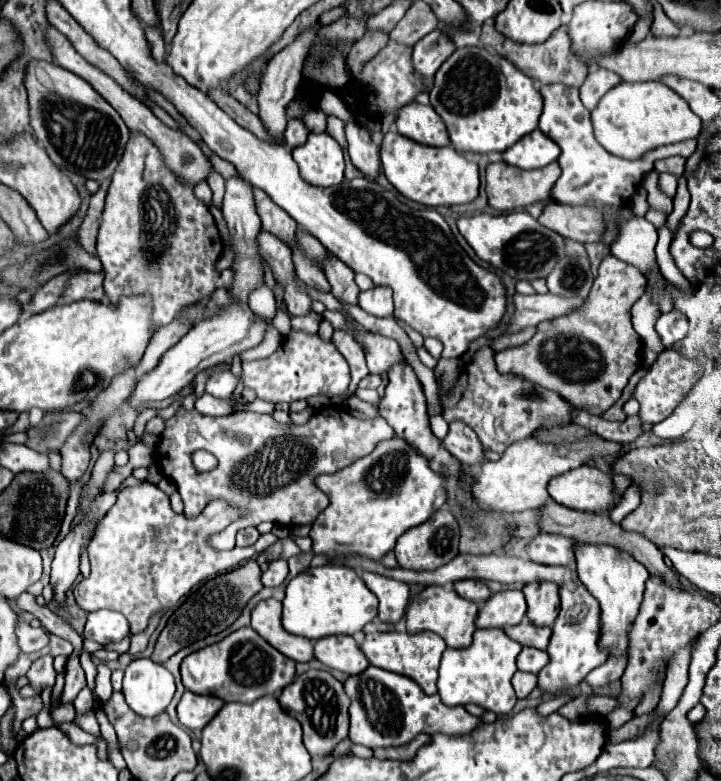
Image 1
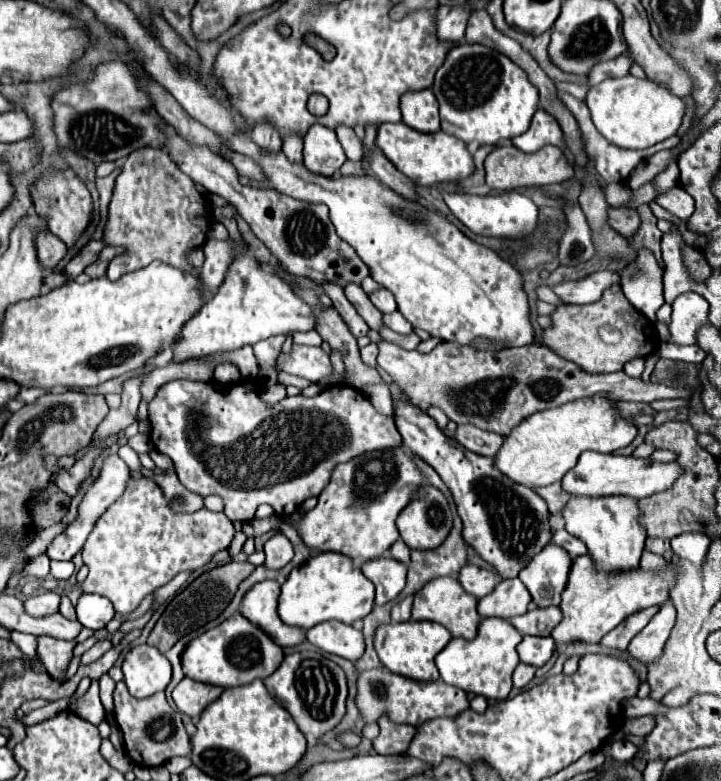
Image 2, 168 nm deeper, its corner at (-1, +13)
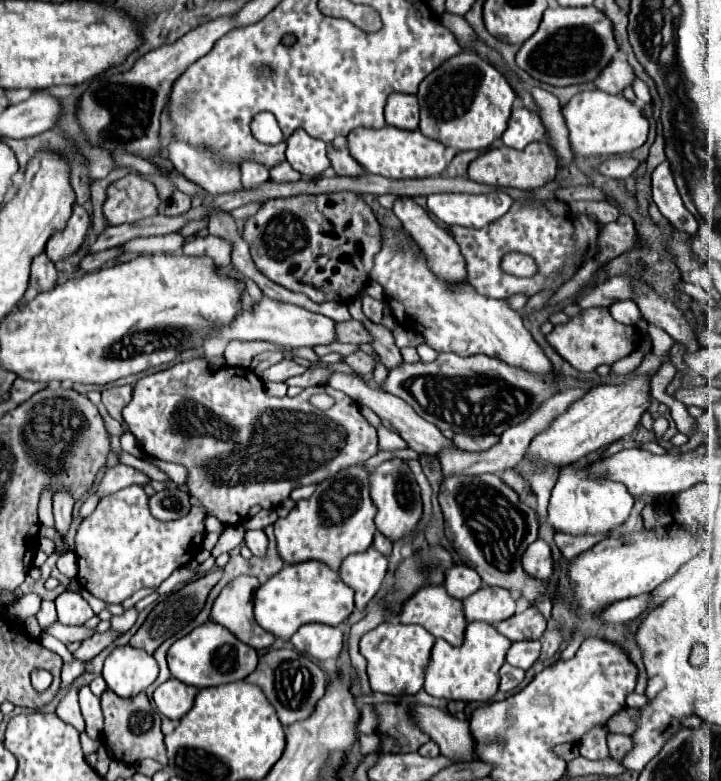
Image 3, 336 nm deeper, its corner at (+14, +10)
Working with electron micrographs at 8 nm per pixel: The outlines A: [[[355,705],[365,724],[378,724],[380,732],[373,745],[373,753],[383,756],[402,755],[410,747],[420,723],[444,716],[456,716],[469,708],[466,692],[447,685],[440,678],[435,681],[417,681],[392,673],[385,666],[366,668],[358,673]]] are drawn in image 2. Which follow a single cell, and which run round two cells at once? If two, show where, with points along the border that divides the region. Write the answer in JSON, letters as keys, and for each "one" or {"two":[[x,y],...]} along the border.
{"A":{"two":[[377,723],[384,716],[391,723],[394,722],[397,725],[406,723],[415,728]]}}

